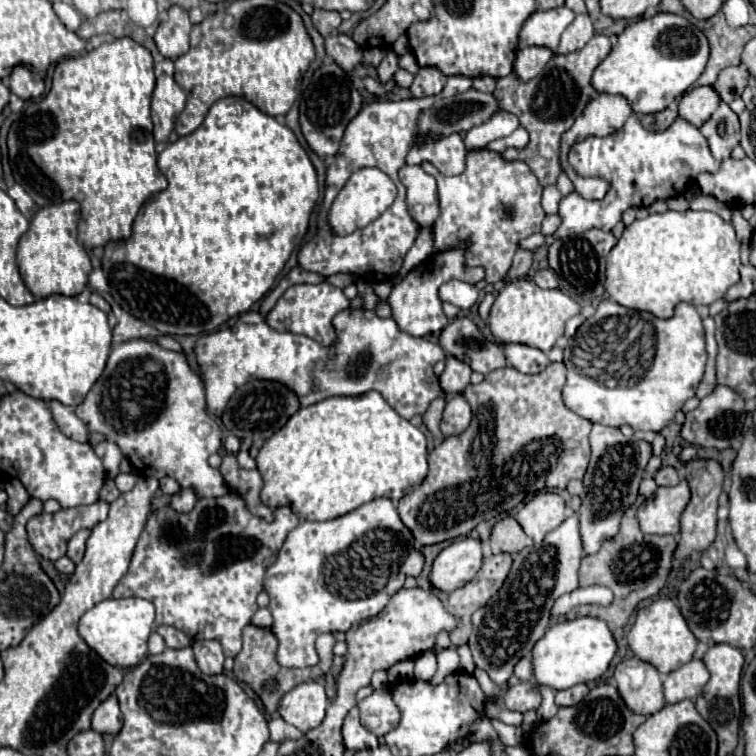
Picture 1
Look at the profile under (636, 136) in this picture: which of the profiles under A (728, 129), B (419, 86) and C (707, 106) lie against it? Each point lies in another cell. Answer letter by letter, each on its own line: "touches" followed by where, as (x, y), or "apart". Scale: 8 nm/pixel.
A: touches (708, 146)
B: apart
C: touches (688, 121)

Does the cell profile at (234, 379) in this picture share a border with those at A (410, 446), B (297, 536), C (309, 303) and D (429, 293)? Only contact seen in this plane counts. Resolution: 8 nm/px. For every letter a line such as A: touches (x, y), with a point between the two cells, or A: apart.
A: touches (362, 394)
B: apart
C: touches (306, 334)
D: touches (405, 330)

